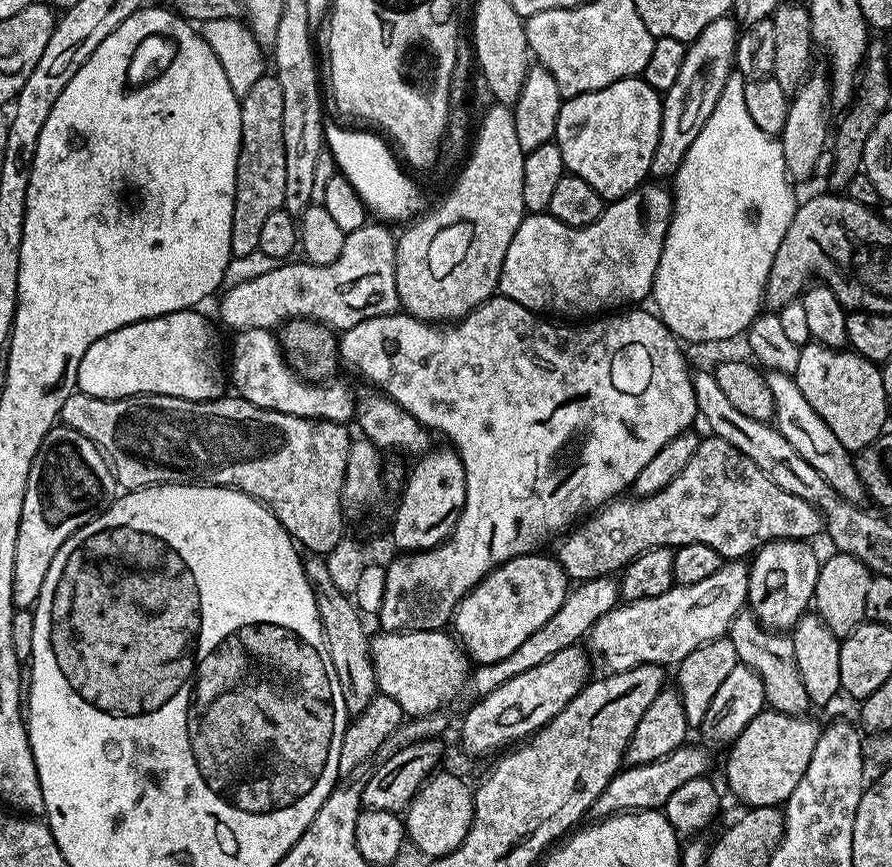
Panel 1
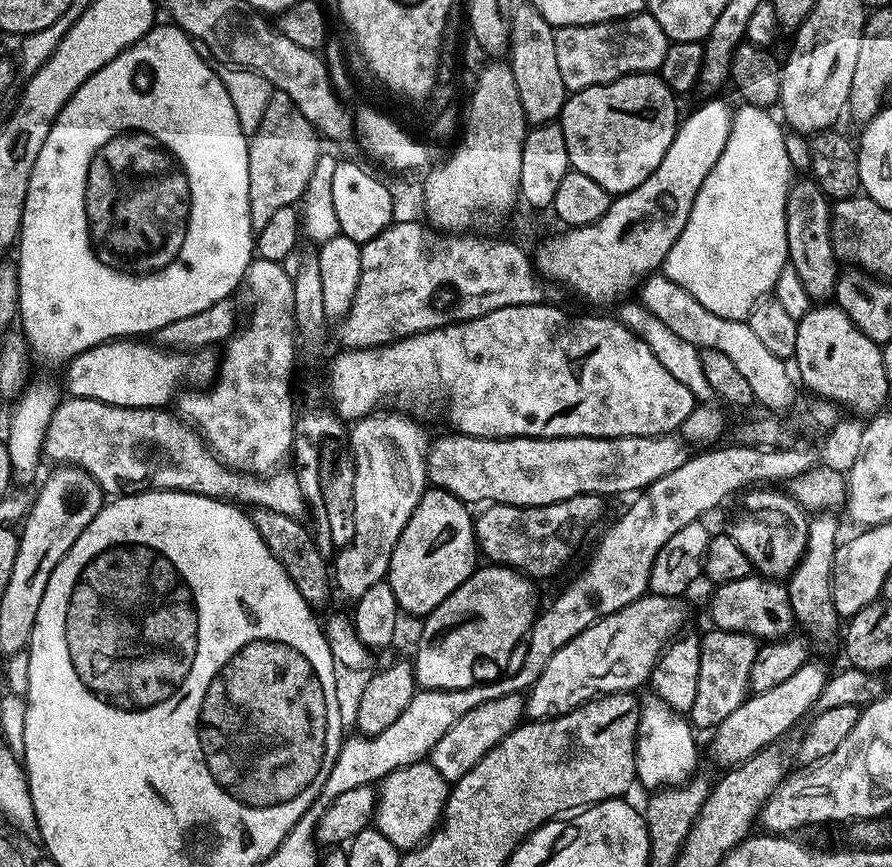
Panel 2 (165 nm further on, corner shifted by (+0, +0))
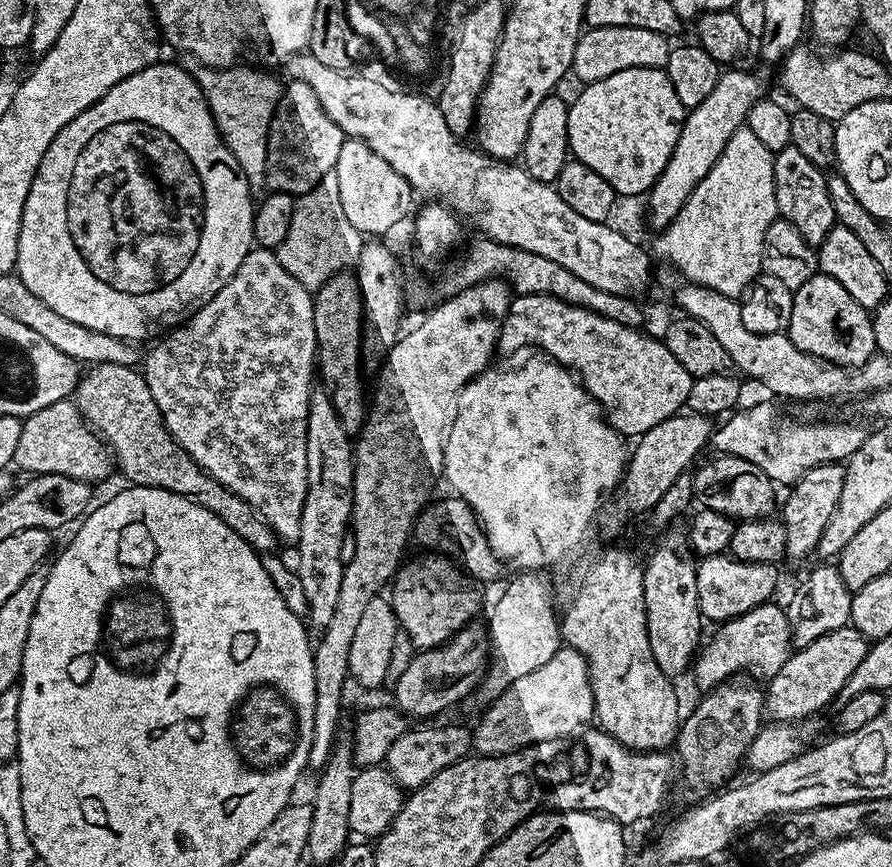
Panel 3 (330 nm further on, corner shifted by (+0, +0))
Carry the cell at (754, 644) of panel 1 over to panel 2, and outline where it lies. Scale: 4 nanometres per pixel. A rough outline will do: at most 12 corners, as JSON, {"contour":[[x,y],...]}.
{"contour":[[753,574],[715,585],[708,612],[722,632],[787,637],[788,589]]}

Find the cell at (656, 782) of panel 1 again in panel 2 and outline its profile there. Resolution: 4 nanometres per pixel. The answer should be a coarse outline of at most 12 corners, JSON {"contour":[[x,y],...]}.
{"contour":[[829,669],[749,695],[711,733],[713,758],[741,764],[816,708]]}

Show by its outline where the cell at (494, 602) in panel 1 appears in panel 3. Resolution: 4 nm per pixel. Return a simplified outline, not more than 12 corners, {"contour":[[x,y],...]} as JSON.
{"contour":[[473,622],[417,651],[394,686],[405,717],[473,695],[490,656]]}

